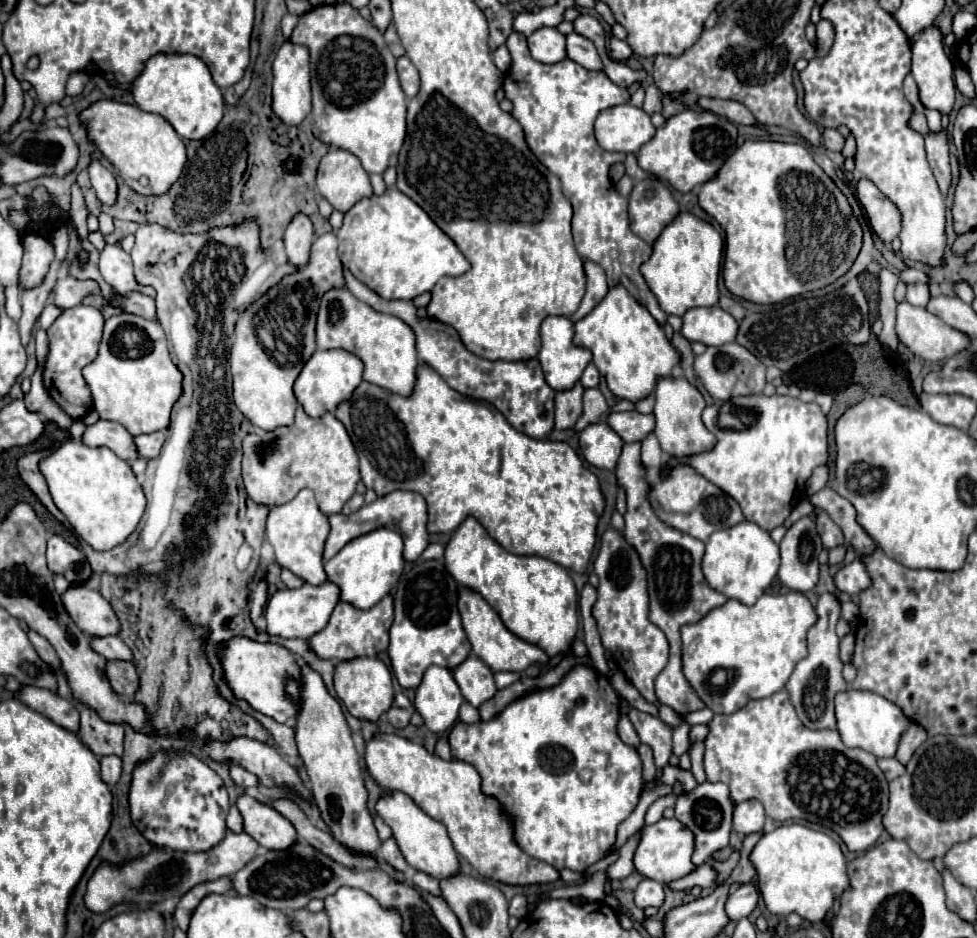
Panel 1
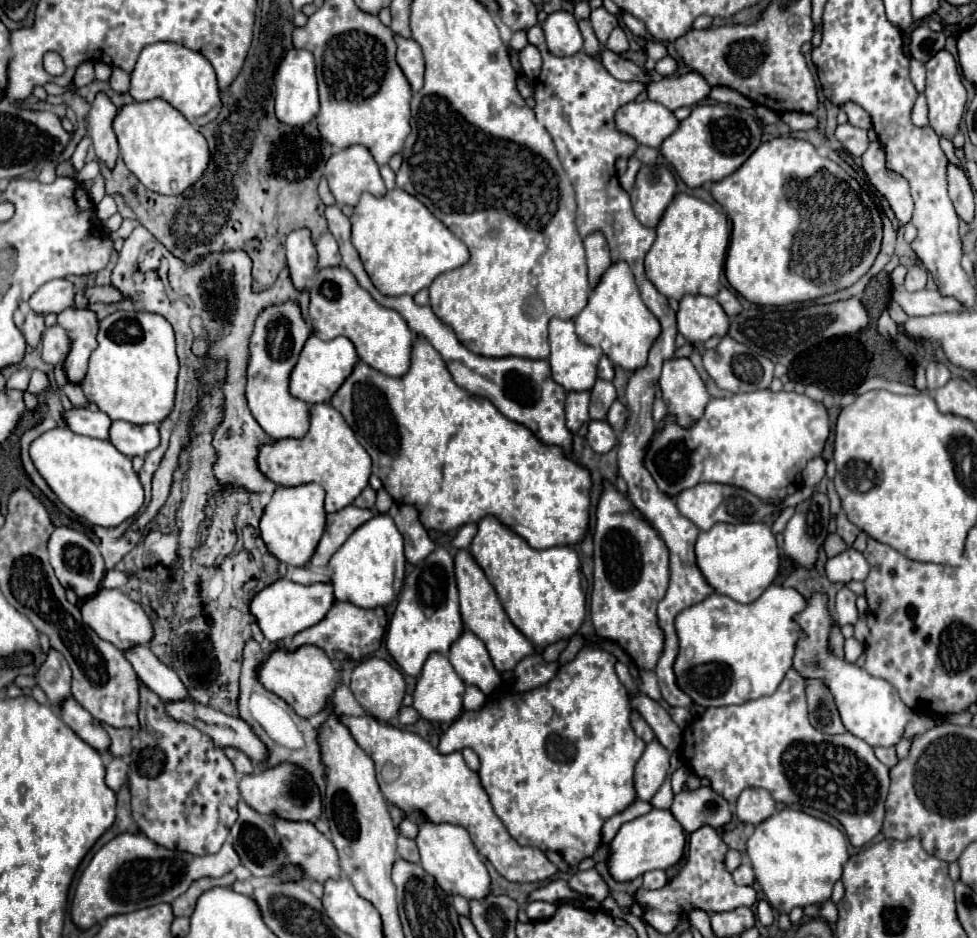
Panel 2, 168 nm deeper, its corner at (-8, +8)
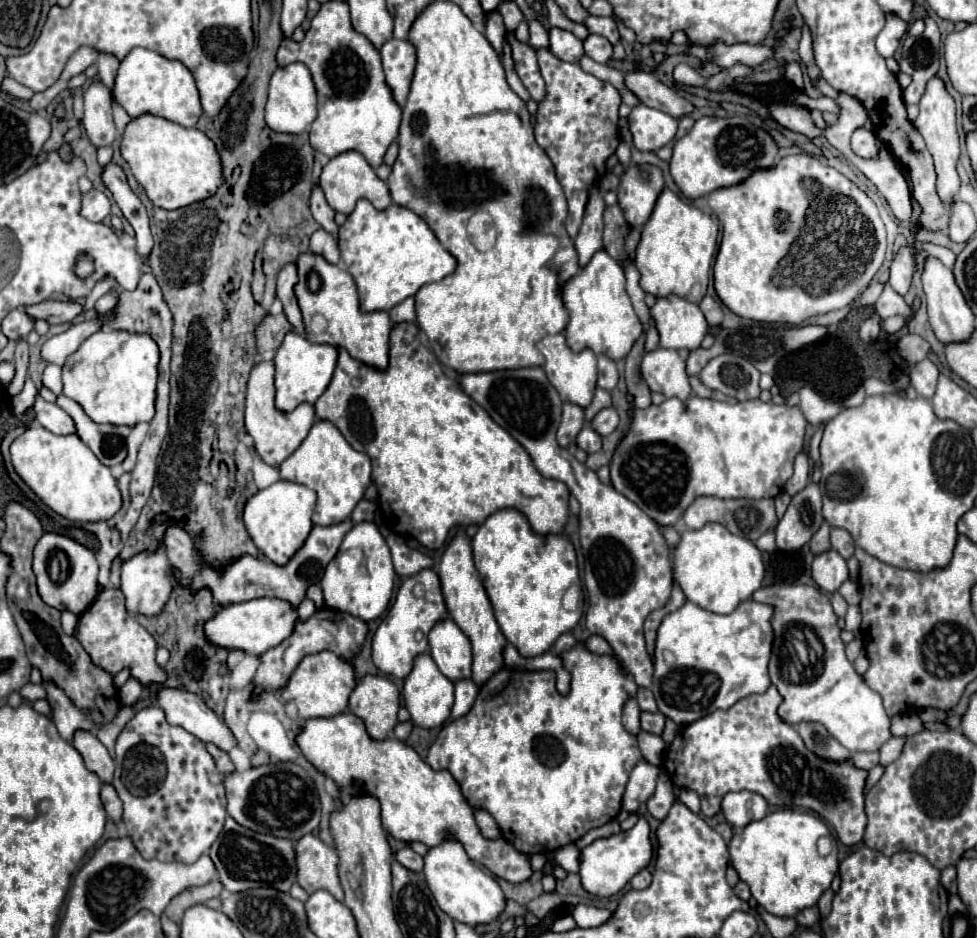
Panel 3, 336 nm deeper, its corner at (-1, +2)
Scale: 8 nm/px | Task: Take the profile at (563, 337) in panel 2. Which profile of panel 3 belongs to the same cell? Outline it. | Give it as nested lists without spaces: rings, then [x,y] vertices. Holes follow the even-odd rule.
[[[554,334],[554,336],[546,336],[538,342],[538,350],[544,354],[546,364],[546,376],[550,380],[550,384],[558,390],[562,402],[572,402],[578,404],[580,408],[586,408],[592,398],[594,398],[594,390],[596,390],[596,378],[598,378],[598,370],[596,370],[596,354],[592,350],[582,350],[582,356],[572,352],[566,344],[564,334]]]

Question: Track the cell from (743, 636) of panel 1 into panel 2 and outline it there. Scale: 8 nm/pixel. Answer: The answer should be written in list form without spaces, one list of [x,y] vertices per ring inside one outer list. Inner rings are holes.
[[[773,584],[751,604],[735,602],[723,594],[711,594],[703,602],[683,610],[675,618],[679,636],[679,656],[675,660],[677,684],[695,704],[705,708],[743,704],[773,694],[793,666],[797,642],[805,638],[805,632],[793,620],[805,606],[805,596],[795,588]],[[741,678],[747,678],[751,684],[751,692],[745,698],[737,694],[737,682]]]

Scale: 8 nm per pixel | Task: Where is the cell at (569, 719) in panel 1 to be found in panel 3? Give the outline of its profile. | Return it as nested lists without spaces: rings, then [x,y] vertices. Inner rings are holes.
[[[578,642],[574,648],[566,650],[560,654],[562,658],[562,666],[570,672],[572,676],[572,684],[570,684],[570,692],[568,696],[560,696],[556,692],[556,686],[554,686],[554,672],[552,670],[516,670],[516,668],[502,668],[500,672],[496,672],[484,686],[480,686],[480,692],[478,692],[478,698],[472,706],[472,710],[458,718],[458,720],[450,720],[438,734],[436,742],[430,746],[428,750],[428,766],[434,768],[434,770],[448,770],[454,780],[460,784],[462,788],[462,794],[464,798],[468,800],[468,804],[472,808],[482,808],[486,812],[490,812],[494,816],[494,820],[498,822],[498,828],[502,832],[502,838],[506,842],[510,842],[518,852],[522,854],[544,854],[544,852],[554,852],[566,844],[572,844],[576,842],[578,838],[582,838],[586,832],[590,832],[592,828],[598,828],[598,826],[604,826],[608,824],[610,820],[614,820],[622,808],[622,794],[624,794],[624,788],[626,788],[626,782],[628,782],[628,776],[634,768],[634,764],[638,764],[638,760],[642,760],[642,754],[640,754],[640,748],[638,748],[638,742],[636,742],[636,736],[628,734],[622,726],[622,708],[624,708],[624,702],[628,698],[634,698],[636,696],[636,682],[630,674],[624,674],[624,668],[620,664],[620,660],[612,654],[592,654],[584,642]]]

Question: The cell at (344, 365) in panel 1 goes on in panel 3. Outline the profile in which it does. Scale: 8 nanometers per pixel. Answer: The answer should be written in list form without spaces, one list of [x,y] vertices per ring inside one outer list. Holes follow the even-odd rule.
[[[288,332],[274,354],[276,366],[276,408],[282,412],[294,410],[302,402],[314,404],[318,396],[326,390],[336,368],[338,350],[330,344],[312,344],[296,332]]]

